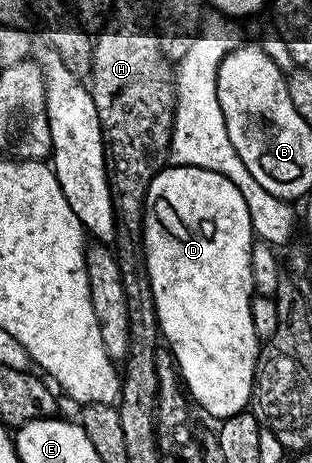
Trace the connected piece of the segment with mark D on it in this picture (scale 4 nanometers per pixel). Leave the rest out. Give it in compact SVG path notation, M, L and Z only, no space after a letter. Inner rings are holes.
M177 164L165 166L149 182L143 203L143 255L157 302L159 330L166 347L171 347L170 355L190 399L219 422L250 405L255 385L261 341L254 332L250 313L255 286L251 273L252 243L249 206L245 206L241 190L229 178L213 170Z

